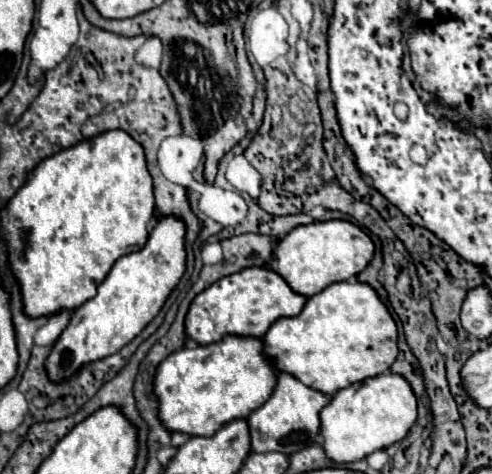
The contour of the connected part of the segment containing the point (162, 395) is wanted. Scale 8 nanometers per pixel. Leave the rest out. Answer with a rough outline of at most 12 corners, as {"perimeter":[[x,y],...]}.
{"perimeter":[[260,339],[168,355],[158,419],[212,435],[274,391]]}

